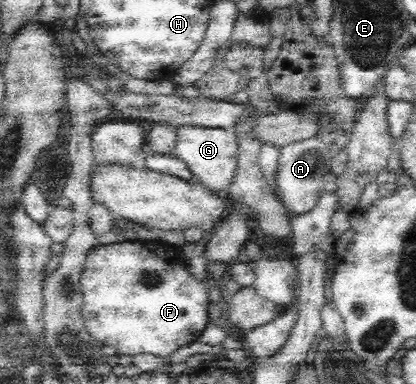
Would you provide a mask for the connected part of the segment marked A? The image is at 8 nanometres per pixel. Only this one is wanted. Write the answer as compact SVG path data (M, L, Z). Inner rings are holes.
M316 135L280 148L277 161L277 195L285 207L290 207L294 214L308 214L318 205L319 199L326 193L324 175L331 173L332 152Z

